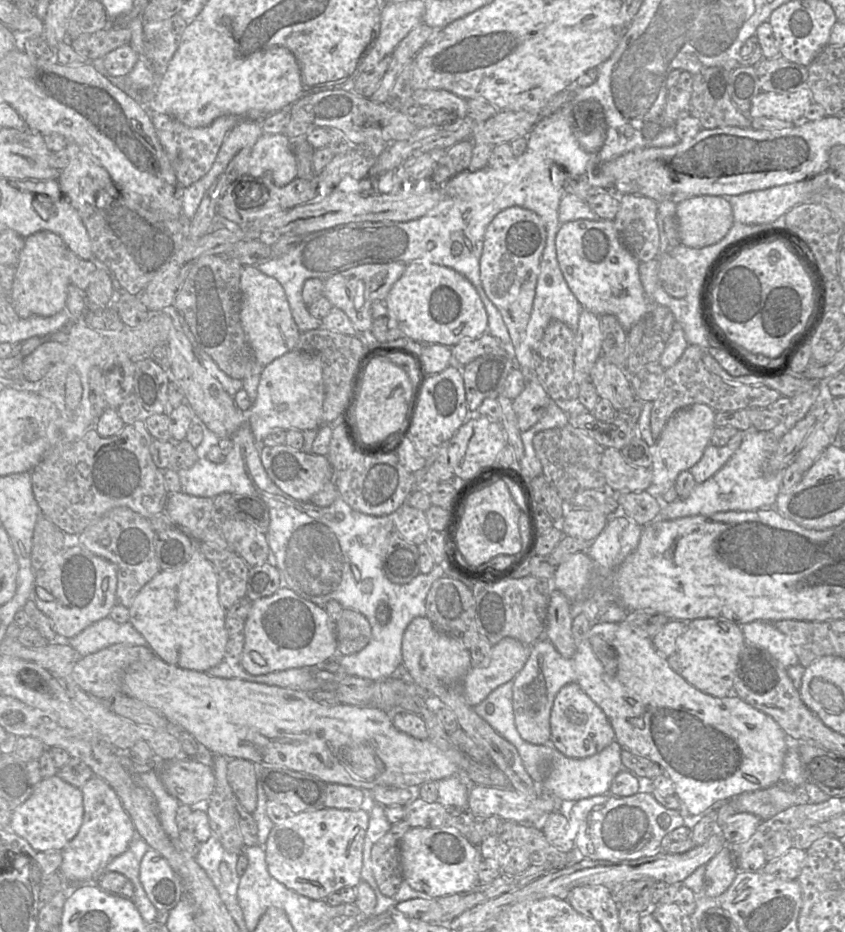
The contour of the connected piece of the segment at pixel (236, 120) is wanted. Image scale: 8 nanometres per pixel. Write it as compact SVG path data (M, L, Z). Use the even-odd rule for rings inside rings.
M149 107L147 109L159 141L170 160L177 181L184 188L199 181L209 172L228 132L246 119L246 116L223 115L207 126L189 127L161 111Z

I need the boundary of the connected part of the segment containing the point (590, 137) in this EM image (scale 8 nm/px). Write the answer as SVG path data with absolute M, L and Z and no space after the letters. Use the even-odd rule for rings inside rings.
M582 100L573 105L572 128L580 146L588 152L598 152L606 140L607 125L601 104Z

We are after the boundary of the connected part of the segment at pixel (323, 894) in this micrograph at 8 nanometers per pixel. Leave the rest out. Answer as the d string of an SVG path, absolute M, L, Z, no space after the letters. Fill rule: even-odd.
M322 808L291 813L275 824L264 845L267 868L278 882L313 900L325 898L343 887L361 882L363 847L369 824L367 808Z

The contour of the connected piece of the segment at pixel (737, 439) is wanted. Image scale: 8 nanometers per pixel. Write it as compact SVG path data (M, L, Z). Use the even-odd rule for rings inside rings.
M738 431L725 446L709 445L701 459L689 470L696 483L701 484L716 474L737 451L743 437L744 431Z

